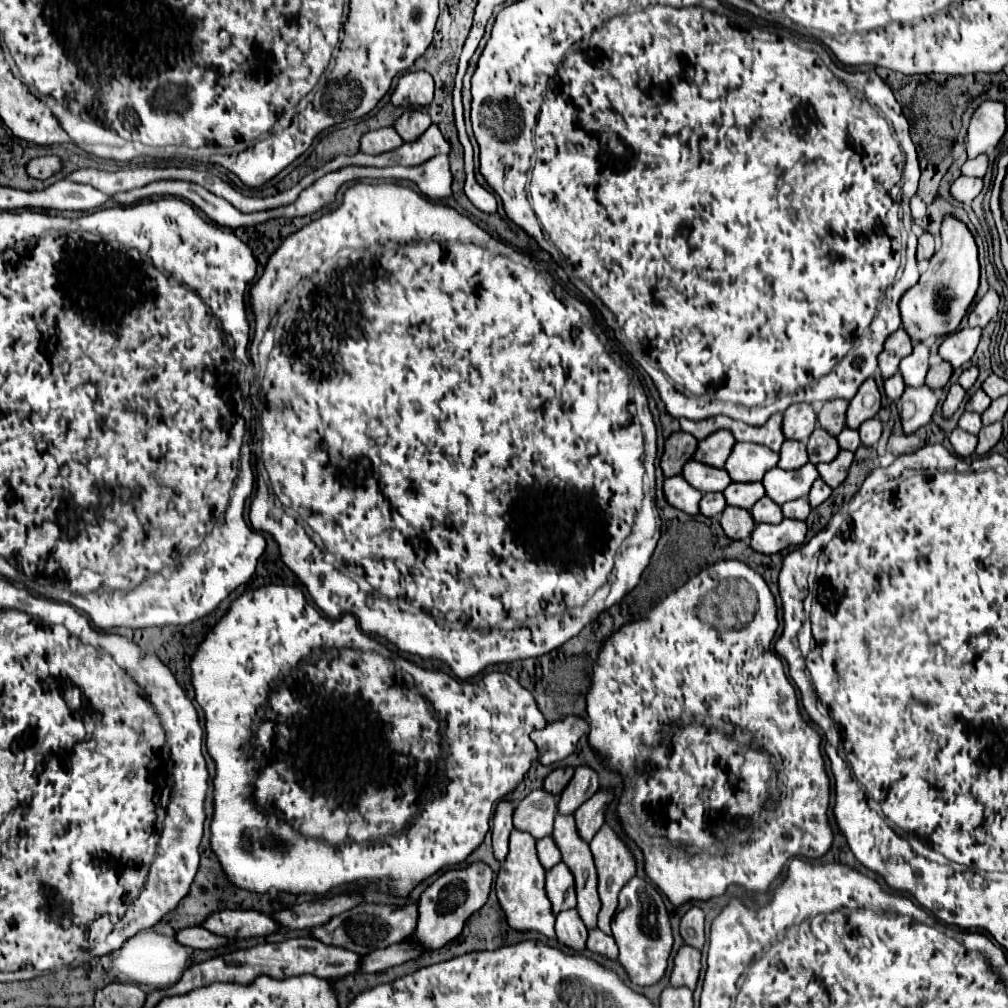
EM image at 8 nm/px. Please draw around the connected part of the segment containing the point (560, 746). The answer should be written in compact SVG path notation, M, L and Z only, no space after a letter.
M566 716L562 720L546 724L542 730L534 730L530 738L536 742L538 760L544 766L556 764L576 750L578 740L588 732L588 722L582 716Z

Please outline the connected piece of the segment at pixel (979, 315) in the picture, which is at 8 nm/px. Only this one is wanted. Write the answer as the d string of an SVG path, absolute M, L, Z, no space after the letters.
M990 288L982 300L972 308L970 316L968 316L968 326L980 326L984 328L988 322L996 321L999 318L999 308L1001 298L994 288Z

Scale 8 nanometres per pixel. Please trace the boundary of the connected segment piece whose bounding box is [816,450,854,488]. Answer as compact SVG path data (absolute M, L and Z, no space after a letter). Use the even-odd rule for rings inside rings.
M842 450L832 462L828 462L828 464L816 464L816 468L818 468L818 472L820 472L820 478L822 478L830 488L836 488L836 486L842 484L842 480L846 480L848 468L850 468L852 460L854 460L854 454Z

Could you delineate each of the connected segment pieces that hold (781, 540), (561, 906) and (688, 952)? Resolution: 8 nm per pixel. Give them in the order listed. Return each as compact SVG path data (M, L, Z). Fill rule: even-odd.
M784 518L780 524L756 524L750 546L762 554L776 554L788 546L800 546L806 538L806 522Z
M558 862L546 874L546 892L552 902L554 914L574 908L576 906L576 892L574 892L574 876L570 876L570 868Z
M682 944L674 956L674 970L670 974L672 986L688 986L694 990L700 974L700 950L688 944Z

